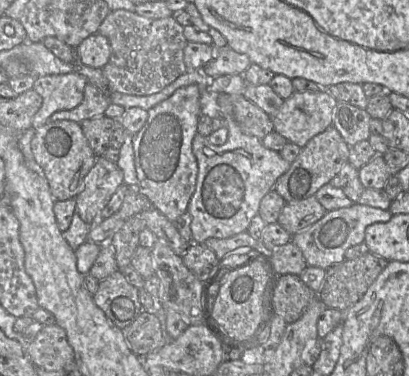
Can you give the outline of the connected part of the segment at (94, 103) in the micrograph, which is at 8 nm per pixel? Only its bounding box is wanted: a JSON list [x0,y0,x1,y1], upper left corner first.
[50,82,110,124]

